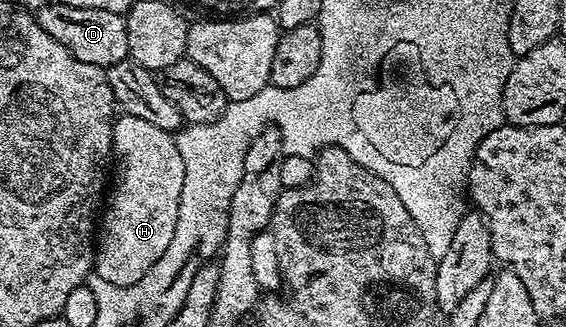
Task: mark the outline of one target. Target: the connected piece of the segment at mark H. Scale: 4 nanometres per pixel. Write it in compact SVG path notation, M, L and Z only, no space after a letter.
M128 114L116 120L113 155L120 167L119 184L107 211L107 228L102 228L97 239L93 271L113 285L131 287L157 265L173 241L185 185L185 161L168 132Z

